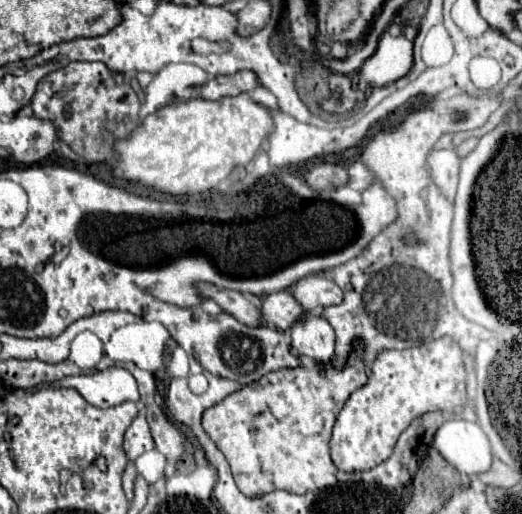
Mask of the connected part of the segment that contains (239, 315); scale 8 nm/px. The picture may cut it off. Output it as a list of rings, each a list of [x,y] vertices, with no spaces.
[[[202,285],[202,293],[210,299],[214,299],[226,313],[234,315],[240,323],[248,327],[262,327],[262,311],[260,301],[252,295],[238,293],[238,291],[222,291],[214,285]]]

